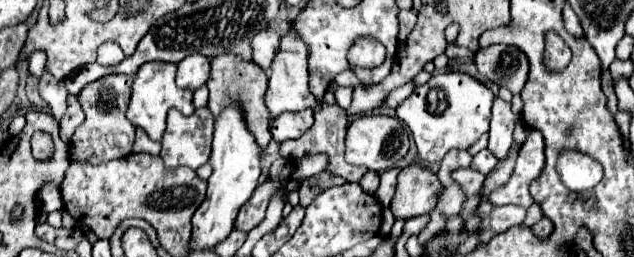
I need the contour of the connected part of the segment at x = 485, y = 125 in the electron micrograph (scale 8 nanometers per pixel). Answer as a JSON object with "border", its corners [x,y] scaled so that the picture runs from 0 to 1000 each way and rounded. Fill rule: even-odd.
{"border":[[[689,280],[686,304],[655,342],[651,366],[629,405],[626,451],[651,514],[661,623],[686,638],[696,630],[711,576],[737,584],[771,506],[774,412],[778,358],[746,296],[727,280]]]}

